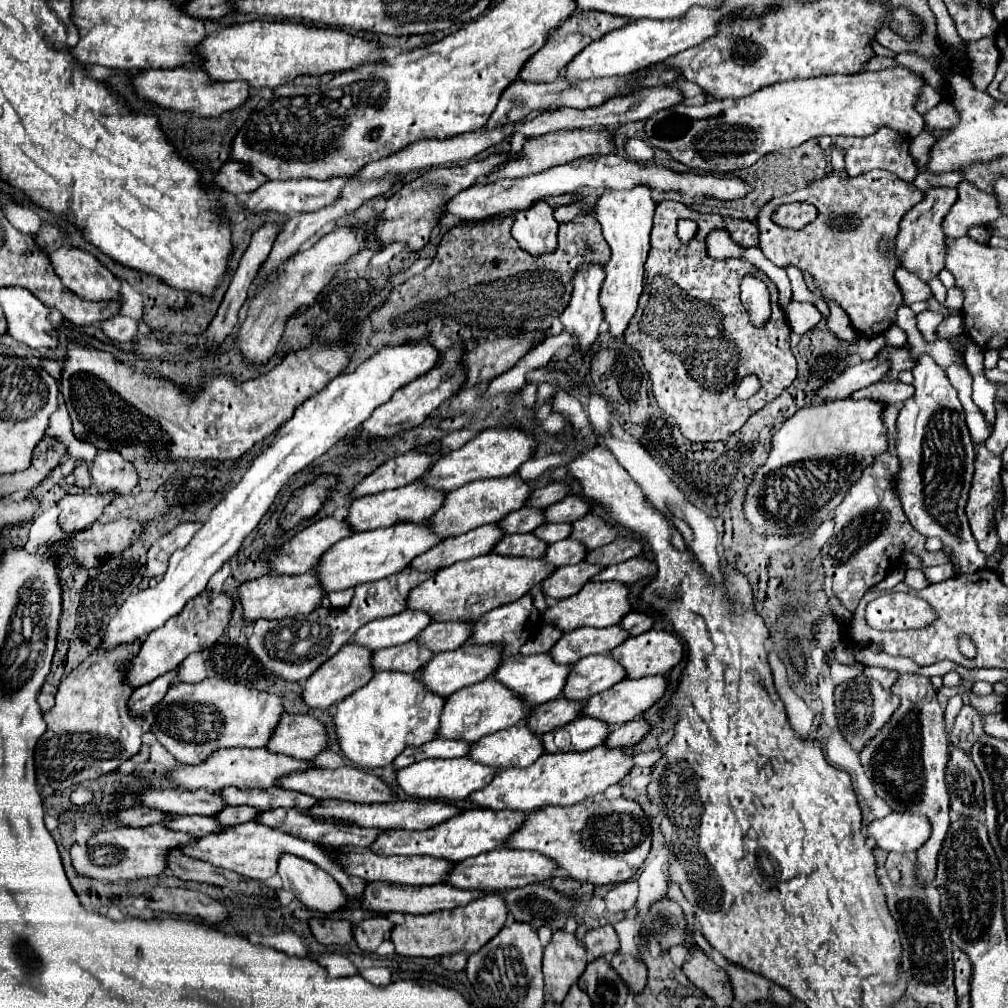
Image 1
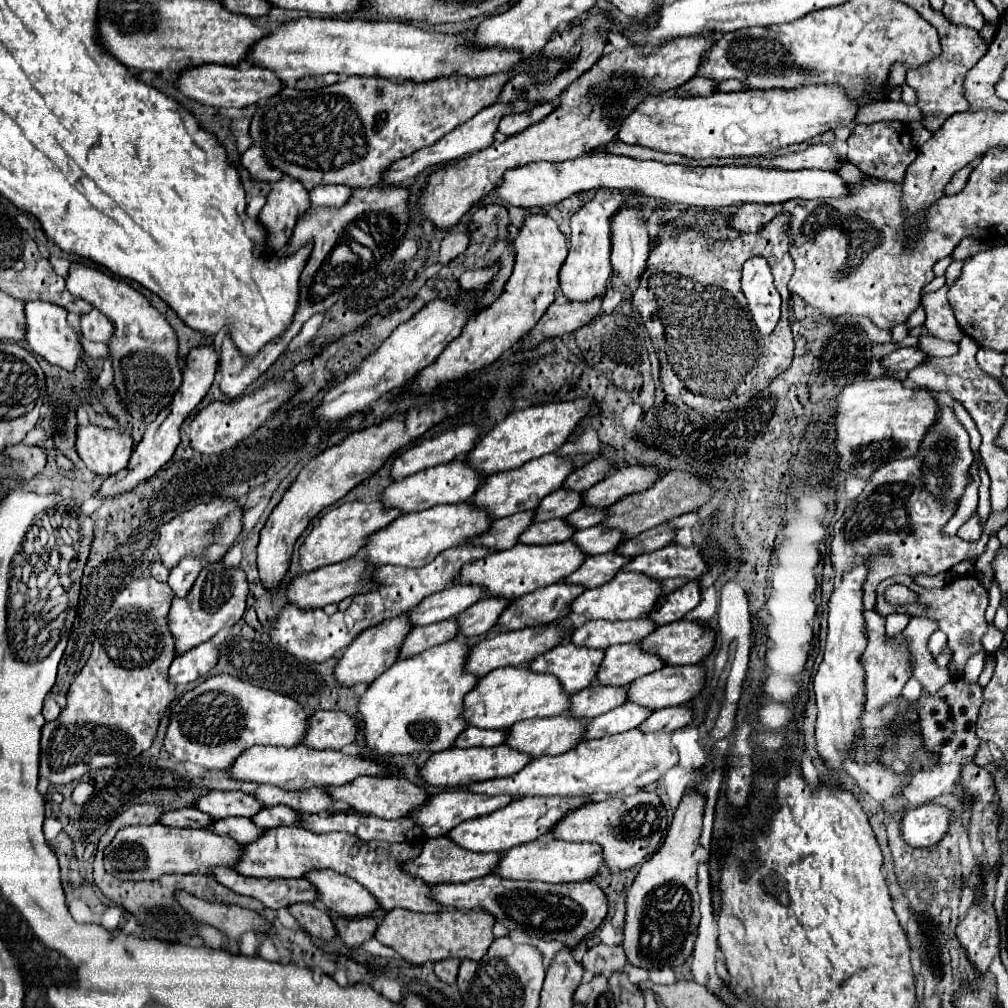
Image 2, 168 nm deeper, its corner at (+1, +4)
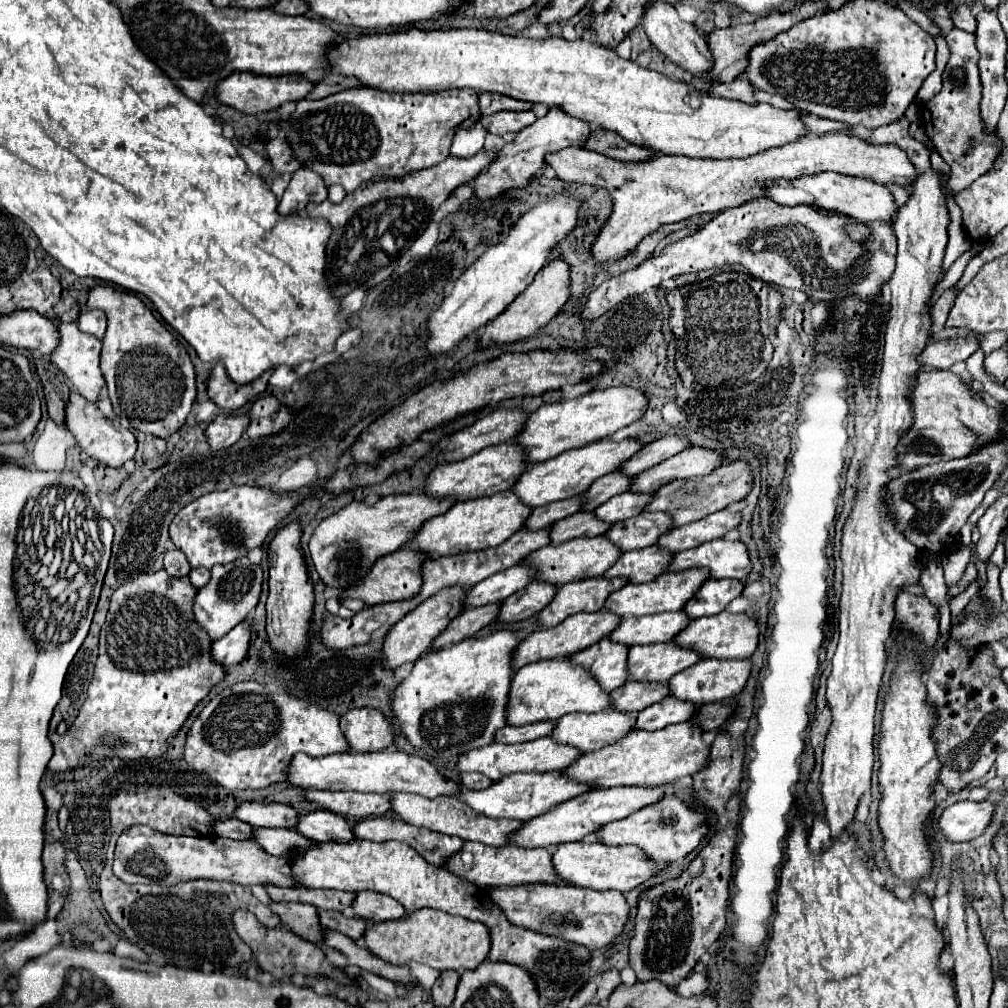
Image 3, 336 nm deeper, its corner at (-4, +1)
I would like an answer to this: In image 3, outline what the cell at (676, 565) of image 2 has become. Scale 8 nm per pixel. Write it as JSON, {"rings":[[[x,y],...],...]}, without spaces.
{"rings":[[[715,539],[695,549],[677,553],[673,563],[669,565],[671,571],[693,567],[709,567],[711,577],[715,579],[745,579],[751,573],[751,559],[743,541]]]}

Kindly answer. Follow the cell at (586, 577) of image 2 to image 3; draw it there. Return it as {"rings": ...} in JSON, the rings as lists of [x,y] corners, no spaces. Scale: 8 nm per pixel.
{"rings":[[[659,545],[645,547],[639,551],[627,551],[621,559],[605,573],[607,579],[613,577],[627,577],[629,583],[645,583],[657,579],[661,573],[667,571],[673,553],[661,549]]]}

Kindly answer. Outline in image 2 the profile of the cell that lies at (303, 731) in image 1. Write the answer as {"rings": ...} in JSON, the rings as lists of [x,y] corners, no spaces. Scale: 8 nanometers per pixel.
{"rings":[[[320,710],[308,718],[304,746],[316,750],[340,750],[356,738],[356,722],[352,716],[338,710]]]}

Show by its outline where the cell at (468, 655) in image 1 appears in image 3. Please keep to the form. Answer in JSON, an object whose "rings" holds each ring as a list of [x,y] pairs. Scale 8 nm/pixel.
{"rings":[[[609,609],[595,611],[595,613],[577,613],[573,617],[567,617],[557,627],[541,629],[541,631],[535,631],[535,633],[527,635],[519,643],[519,647],[515,649],[513,665],[515,665],[515,669],[521,669],[523,665],[529,665],[529,663],[535,663],[535,661],[543,661],[543,659],[569,657],[569,655],[573,655],[573,653],[577,653],[581,649],[587,649],[589,645],[595,645],[603,637],[607,637],[613,629],[617,629],[619,623],[621,623],[621,617],[613,617],[613,613],[609,613]]]}

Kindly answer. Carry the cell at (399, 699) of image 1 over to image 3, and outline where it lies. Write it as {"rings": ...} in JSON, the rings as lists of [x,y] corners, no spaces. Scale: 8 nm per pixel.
{"rings":[[[501,629],[417,659],[411,675],[399,683],[393,697],[395,717],[411,745],[433,759],[449,759],[491,745],[495,731],[507,725],[505,705],[509,683],[515,677],[513,651],[519,643],[515,631]]]}

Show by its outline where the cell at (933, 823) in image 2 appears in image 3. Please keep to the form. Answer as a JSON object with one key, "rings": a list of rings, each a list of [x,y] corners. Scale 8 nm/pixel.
{"rings":[[[959,801],[939,817],[939,829],[949,841],[971,841],[979,837],[991,823],[995,803],[991,801]]]}

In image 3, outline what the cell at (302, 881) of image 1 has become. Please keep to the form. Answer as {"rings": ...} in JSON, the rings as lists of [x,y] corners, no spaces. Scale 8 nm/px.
{"rings":[[[359,891],[353,903],[353,913],[365,921],[401,921],[407,917],[407,911],[389,895]]]}

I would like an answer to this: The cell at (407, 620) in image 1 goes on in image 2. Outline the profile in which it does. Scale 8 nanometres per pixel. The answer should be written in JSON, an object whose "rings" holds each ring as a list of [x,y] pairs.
{"rings":[[[454,584],[448,590],[442,590],[440,594],[434,594],[432,598],[424,598],[424,602],[420,602],[420,606],[414,606],[408,616],[412,626],[426,626],[426,624],[434,624],[440,620],[448,620],[454,618],[456,614],[460,614],[462,610],[466,610],[468,606],[476,604],[480,598],[484,598],[484,590],[480,590],[480,586],[462,586],[462,584]]]}

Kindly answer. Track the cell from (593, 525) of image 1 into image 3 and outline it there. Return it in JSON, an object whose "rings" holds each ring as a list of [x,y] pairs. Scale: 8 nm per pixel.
{"rings":[[[741,459],[741,461],[727,463],[719,469],[715,469],[711,475],[679,479],[679,481],[671,481],[671,483],[663,485],[657,491],[657,497],[647,507],[647,511],[667,511],[667,513],[673,515],[675,527],[679,527],[679,525],[685,525],[685,523],[699,521],[703,517],[715,513],[715,511],[725,509],[727,505],[731,505],[735,501],[745,499],[751,489],[753,489],[753,471],[751,471],[749,463]]]}

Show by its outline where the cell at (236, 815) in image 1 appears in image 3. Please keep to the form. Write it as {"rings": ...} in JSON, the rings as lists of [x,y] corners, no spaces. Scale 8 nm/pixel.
{"rings":[[[313,811],[299,817],[297,831],[317,843],[329,843],[329,841],[341,841],[349,843],[355,841],[353,825],[331,811]]]}

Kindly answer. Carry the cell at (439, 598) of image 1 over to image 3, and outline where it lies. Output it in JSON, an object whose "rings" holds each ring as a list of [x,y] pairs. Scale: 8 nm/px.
{"rings":[[[599,535],[599,537],[569,539],[567,543],[561,543],[561,545],[547,545],[543,549],[539,549],[537,553],[531,553],[527,557],[527,561],[531,561],[531,565],[537,569],[537,579],[549,581],[549,583],[561,587],[571,581],[603,575],[605,569],[609,569],[613,563],[617,563],[617,557],[621,557],[621,553],[623,551],[617,549],[613,545],[613,541],[609,541],[605,535]]]}

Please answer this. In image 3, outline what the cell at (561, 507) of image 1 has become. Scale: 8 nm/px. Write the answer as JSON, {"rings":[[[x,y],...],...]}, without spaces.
{"rings":[[[691,447],[683,453],[677,453],[675,457],[667,459],[667,461],[639,473],[629,491],[653,493],[661,485],[667,485],[669,481],[675,481],[675,479],[709,475],[713,469],[721,467],[723,463],[725,463],[725,457],[723,457],[721,449]]]}

